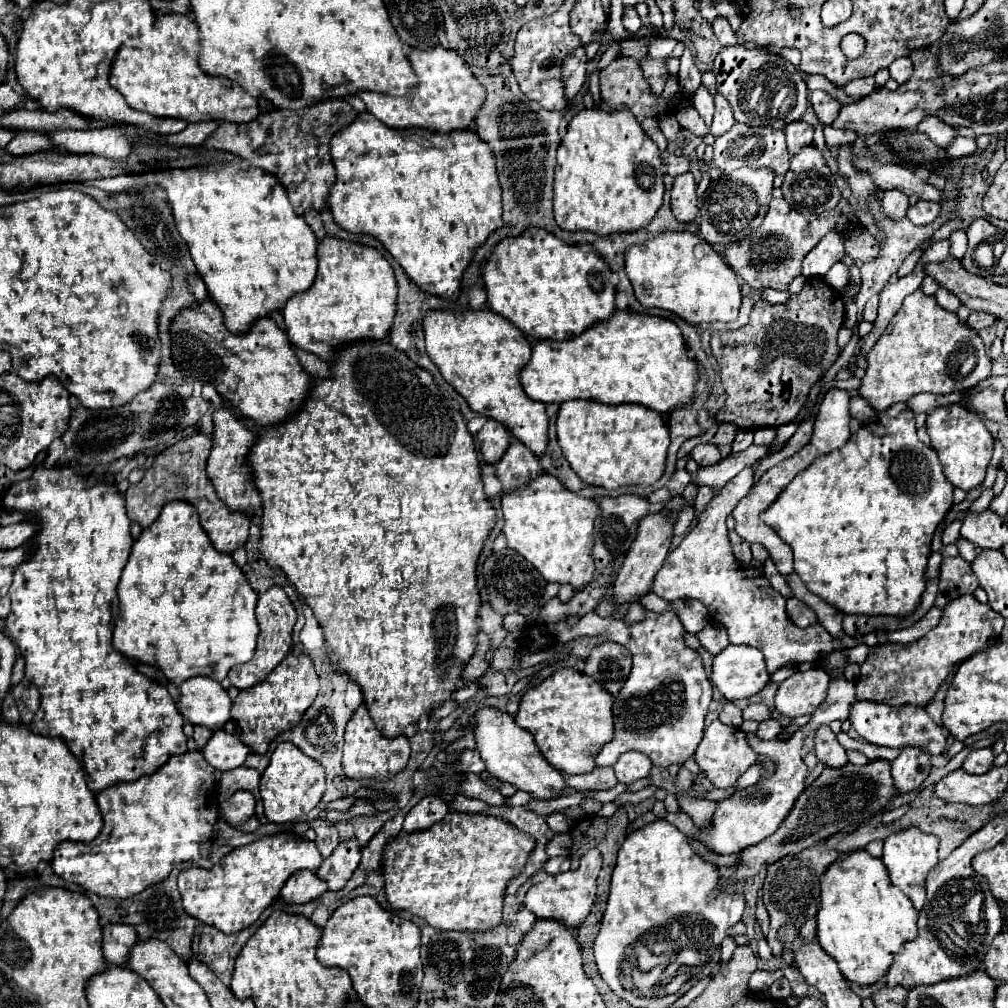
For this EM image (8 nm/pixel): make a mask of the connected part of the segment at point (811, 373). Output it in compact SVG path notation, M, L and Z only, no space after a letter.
M810 278L800 294L794 294L786 304L768 304L756 302L750 322L734 332L714 332L712 336L712 354L722 366L722 384L726 390L726 406L716 414L718 422L728 422L740 430L758 430L758 428L778 428L792 422L808 398L812 384L822 378L828 368L836 362L840 350L836 344L838 330L844 324L846 308L844 296L836 292L826 280Z

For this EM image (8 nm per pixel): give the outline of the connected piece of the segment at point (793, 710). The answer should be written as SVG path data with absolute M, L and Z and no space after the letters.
M822 668L792 674L776 692L778 712L790 718L812 714L826 700L828 684L830 676Z

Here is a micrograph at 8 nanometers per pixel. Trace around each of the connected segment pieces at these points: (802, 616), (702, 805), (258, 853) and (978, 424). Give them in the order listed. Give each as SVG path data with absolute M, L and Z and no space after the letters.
M790 598L790 600L788 600L788 604L786 604L786 614L788 614L790 622L792 622L794 626L798 626L798 628L806 628L806 626L810 626L810 624L816 622L816 614L814 614L804 602L800 602L800 600L796 600L796 598Z
M682 794L678 802L680 802L682 812L686 812L698 828L706 828L712 822L714 812L716 812L716 802L710 802L704 798L692 798L686 794Z
M296 834L264 836L252 844L236 848L212 870L190 868L178 876L184 910L200 922L218 928L224 934L240 932L252 926L258 916L278 898L286 880L298 870L316 872L324 858L314 842Z
M958 404L940 406L928 414L926 428L932 438L932 448L940 456L946 478L956 488L962 488L966 492L972 488L980 488L986 478L986 468L990 464L992 446L994 446L994 438L982 424L982 418L976 412Z

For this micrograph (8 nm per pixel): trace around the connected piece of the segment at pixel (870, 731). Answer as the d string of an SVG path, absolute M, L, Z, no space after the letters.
M856 702L850 710L850 724L858 732L860 738L864 738L870 744L876 746L888 746L888 748L906 748L906 746L918 746L928 754L942 754L948 744L948 736L944 728L934 724L934 720L926 714L922 706L902 706L892 708L886 704L874 704L874 702Z

